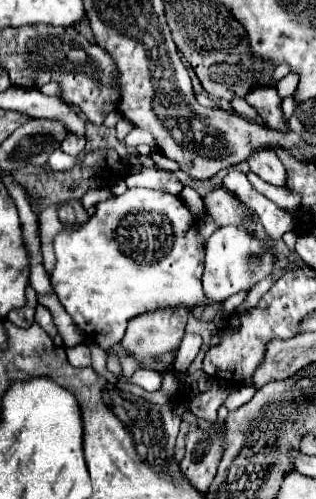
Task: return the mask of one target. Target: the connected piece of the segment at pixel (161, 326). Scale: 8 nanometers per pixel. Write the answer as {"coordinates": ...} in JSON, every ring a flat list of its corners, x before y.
{"coordinates":[[160,310,160,312,147,312,142,318,132,318,128,322,126,336,122,338,122,348,128,352,128,356,136,358,146,370,154,372,170,370,184,336,186,318,188,318,186,310]]}

